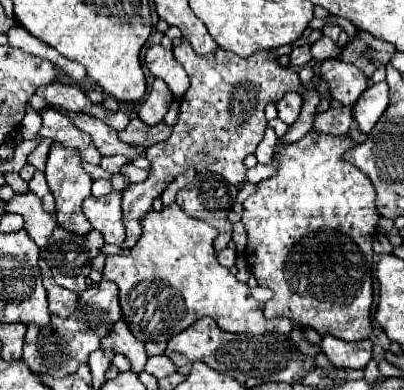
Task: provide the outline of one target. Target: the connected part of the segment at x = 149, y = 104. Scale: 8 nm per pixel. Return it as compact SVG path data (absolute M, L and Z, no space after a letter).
M155 79L153 87L151 87L151 93L147 95L147 99L143 101L141 109L139 109L139 119L147 125L157 125L163 121L169 105L173 101L173 95L169 91L169 87L165 85L165 81L161 79Z

